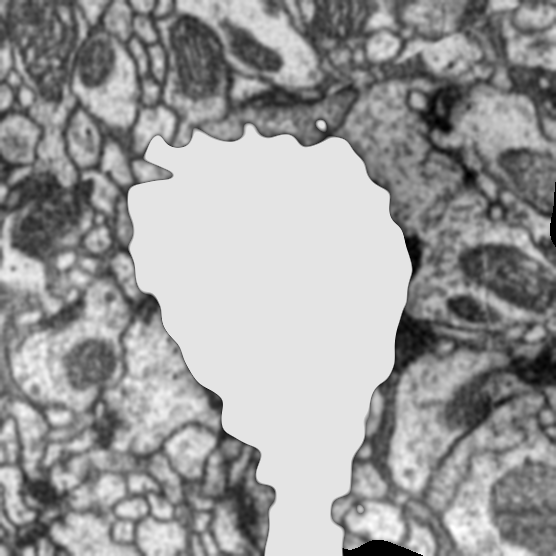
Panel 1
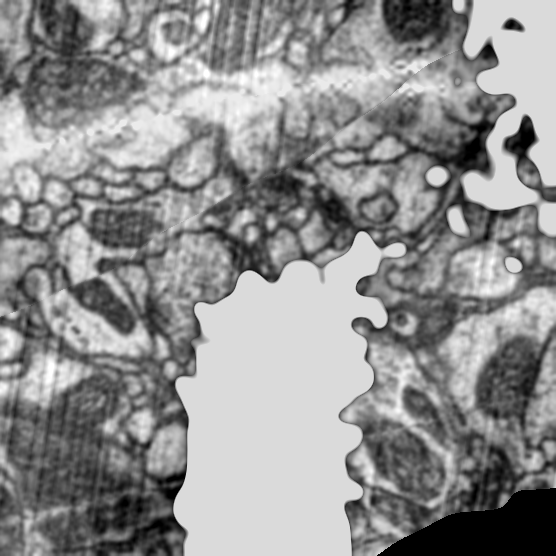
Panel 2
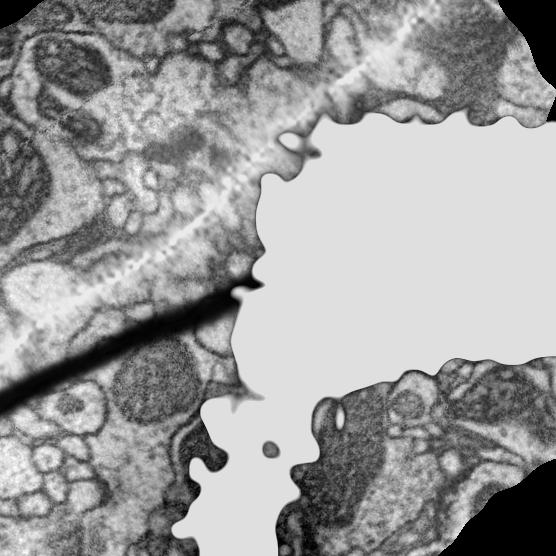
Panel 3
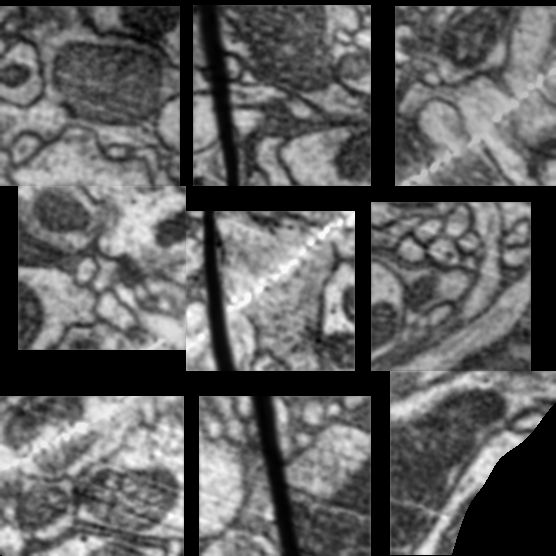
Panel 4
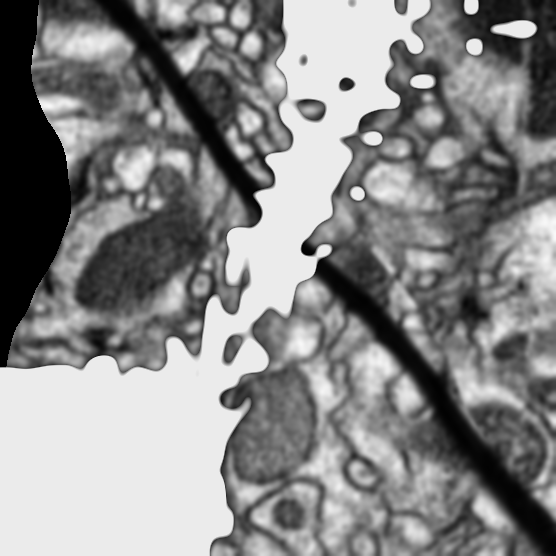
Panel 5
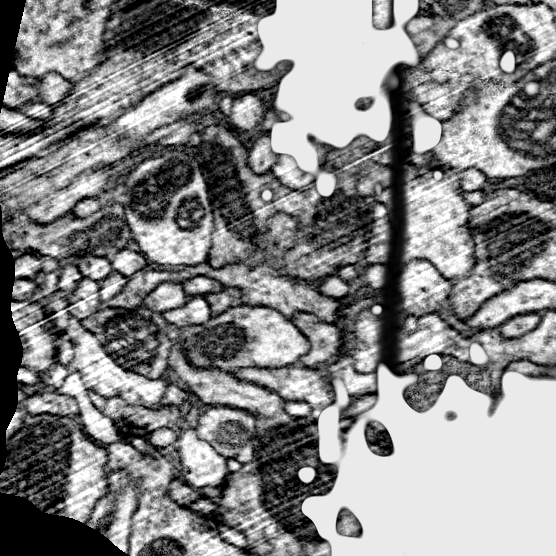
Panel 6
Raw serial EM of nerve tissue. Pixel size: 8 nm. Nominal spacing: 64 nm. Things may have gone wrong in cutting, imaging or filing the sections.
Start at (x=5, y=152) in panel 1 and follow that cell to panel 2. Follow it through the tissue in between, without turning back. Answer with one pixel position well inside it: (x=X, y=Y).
(x=170, y=33)

